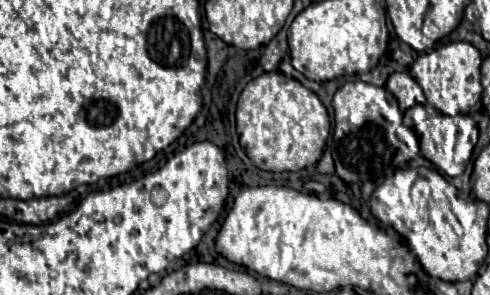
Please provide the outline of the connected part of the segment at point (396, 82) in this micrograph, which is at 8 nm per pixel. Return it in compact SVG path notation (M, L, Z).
M394 72L388 82L386 82L388 92L392 92L398 100L400 110L404 112L406 108L412 108L416 104L426 104L422 88L416 84L416 80L408 72Z

